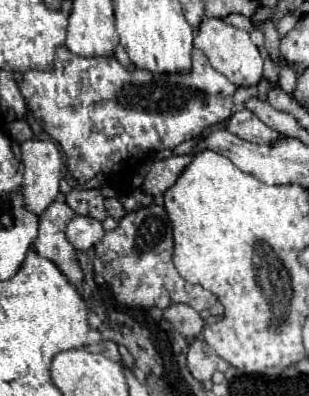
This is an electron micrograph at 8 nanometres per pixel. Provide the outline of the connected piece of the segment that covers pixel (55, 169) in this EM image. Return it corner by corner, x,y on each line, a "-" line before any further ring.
28,140
22,144
22,164
22,195
26,210
40,216
50,202
59,198
62,154
50,140

